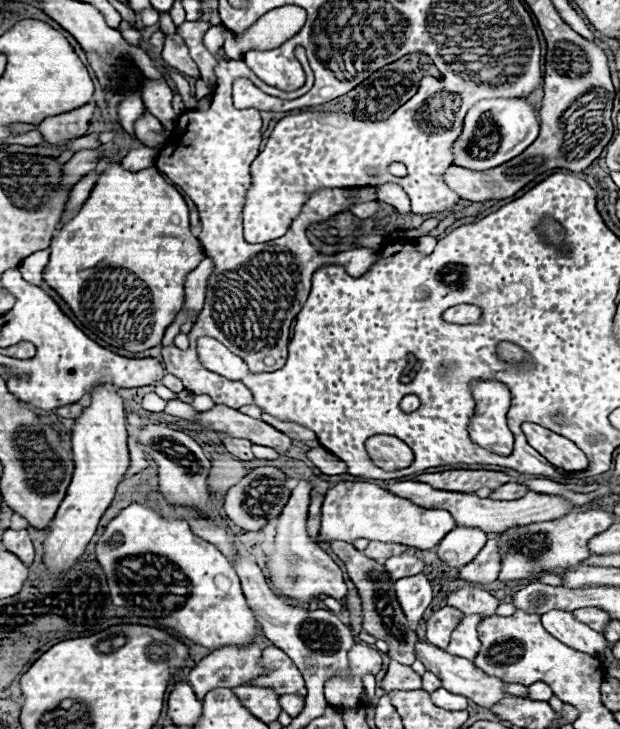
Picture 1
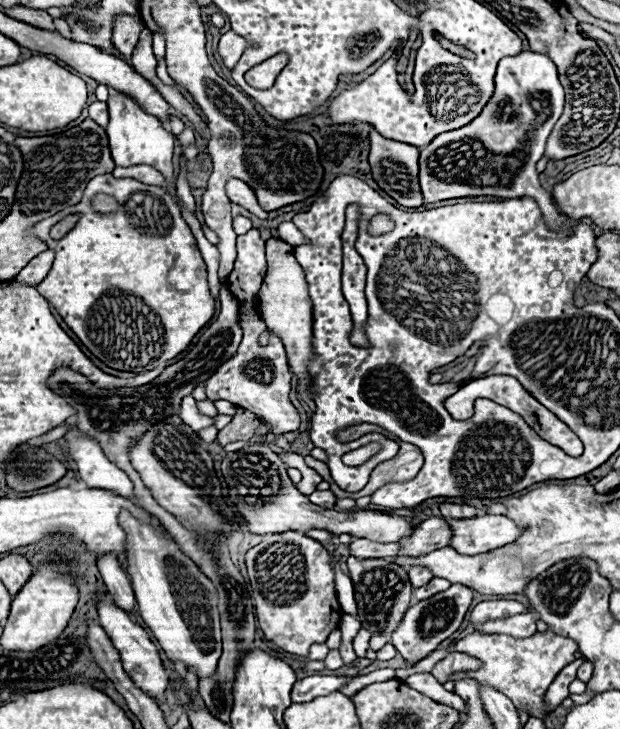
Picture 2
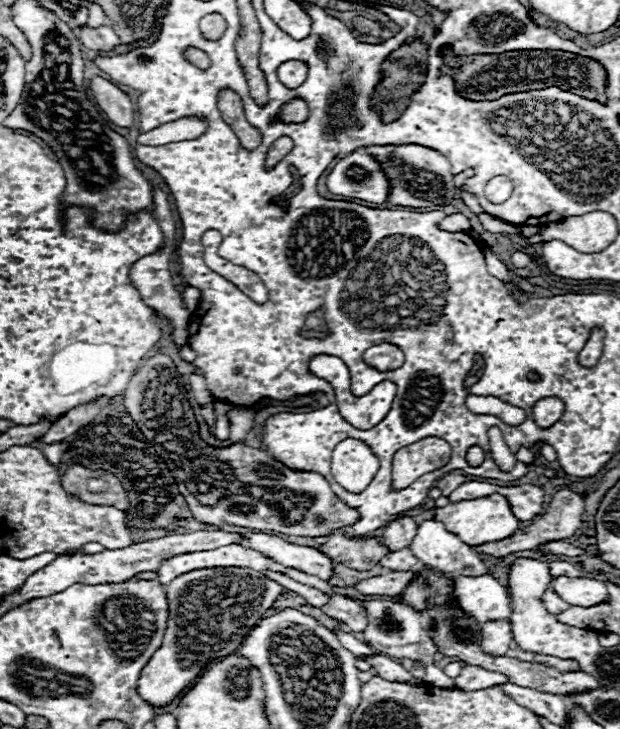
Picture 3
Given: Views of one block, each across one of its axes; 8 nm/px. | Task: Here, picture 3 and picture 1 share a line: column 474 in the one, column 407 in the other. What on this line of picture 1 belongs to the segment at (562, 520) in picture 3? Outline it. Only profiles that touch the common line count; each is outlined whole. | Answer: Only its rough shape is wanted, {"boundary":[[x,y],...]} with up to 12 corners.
{"boundary":[[370,542],[364,550],[374,560],[400,556],[408,546],[394,542]]}

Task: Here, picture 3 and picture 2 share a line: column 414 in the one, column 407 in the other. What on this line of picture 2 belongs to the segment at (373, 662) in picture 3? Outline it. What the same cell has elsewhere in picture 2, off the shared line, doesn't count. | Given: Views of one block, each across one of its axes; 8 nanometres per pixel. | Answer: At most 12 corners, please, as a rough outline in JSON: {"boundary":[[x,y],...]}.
{"boundary":[[412,674],[410,688],[458,712],[468,710],[454,692],[444,690],[430,674]]}

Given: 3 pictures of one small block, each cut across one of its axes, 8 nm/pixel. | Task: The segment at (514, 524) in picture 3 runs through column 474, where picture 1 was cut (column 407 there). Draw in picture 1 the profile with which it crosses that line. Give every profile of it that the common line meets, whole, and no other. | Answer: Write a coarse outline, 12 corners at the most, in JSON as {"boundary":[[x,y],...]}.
{"boundary":[[370,482],[326,492],[316,542],[430,550],[456,524]]}

